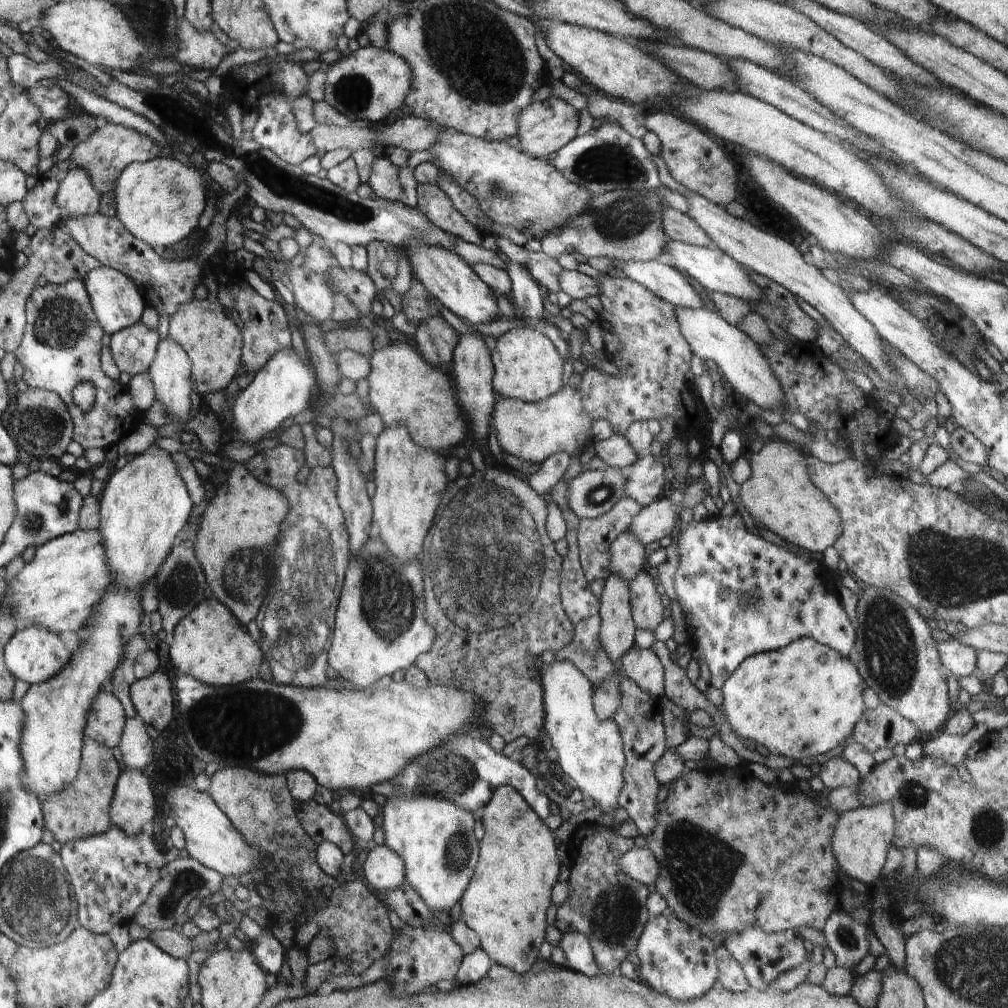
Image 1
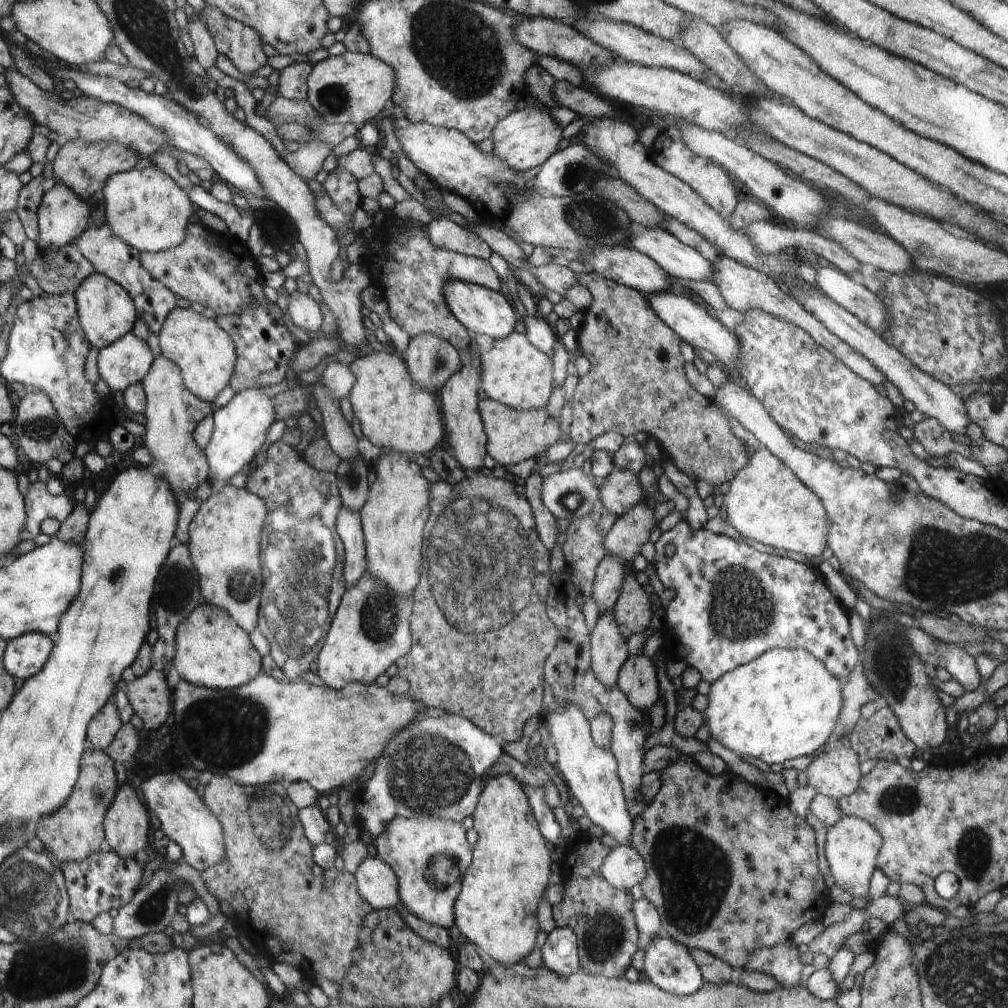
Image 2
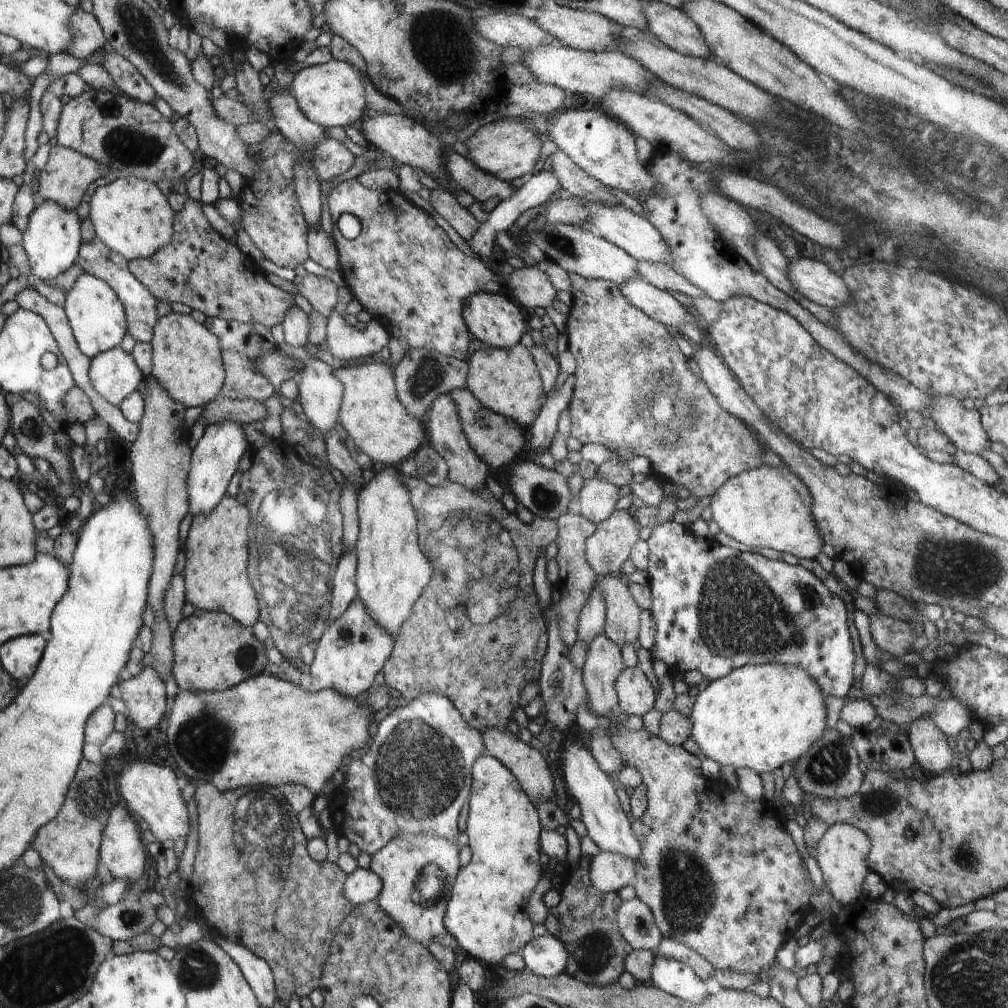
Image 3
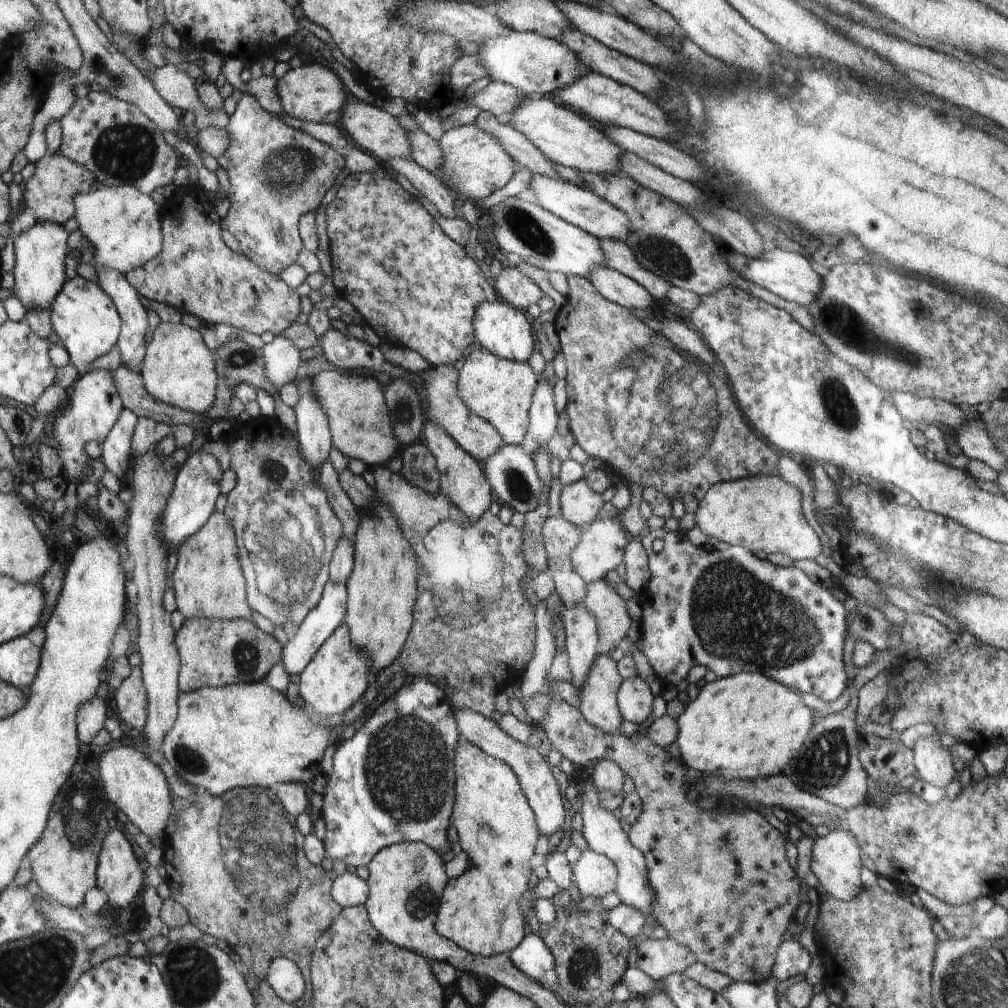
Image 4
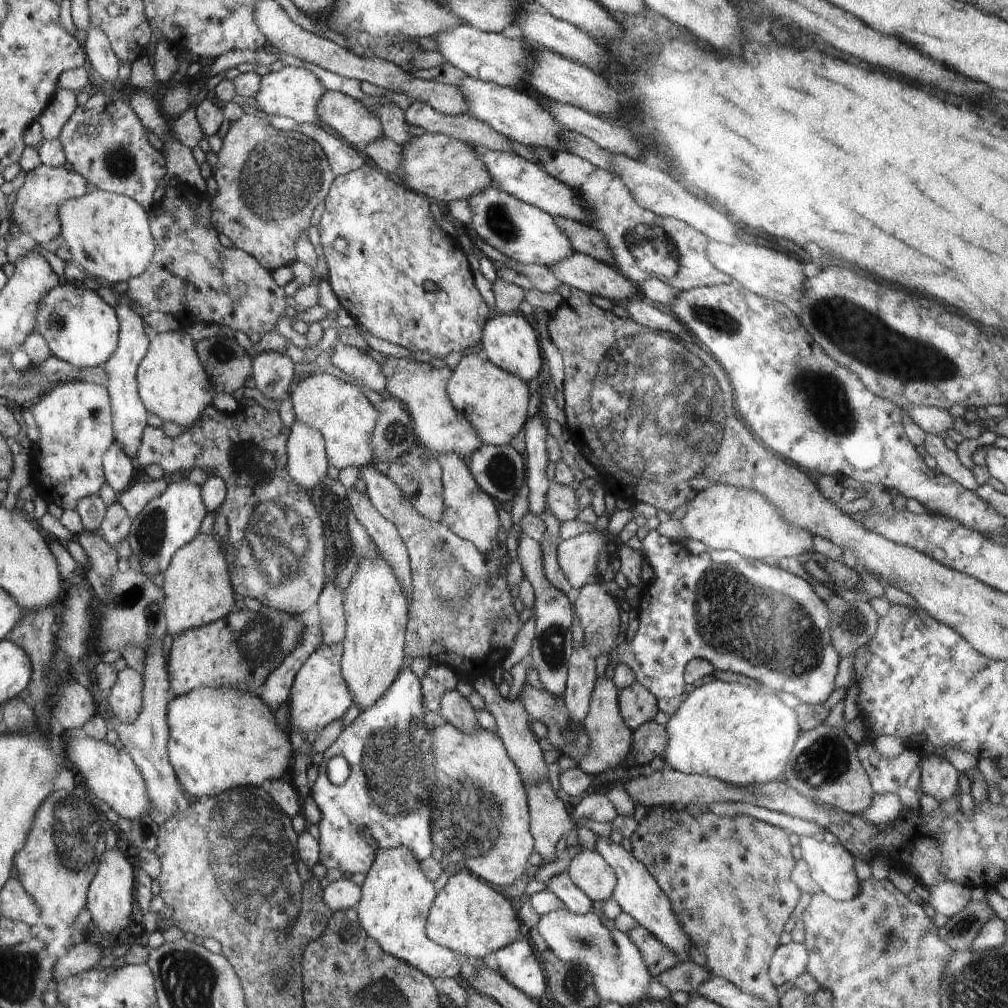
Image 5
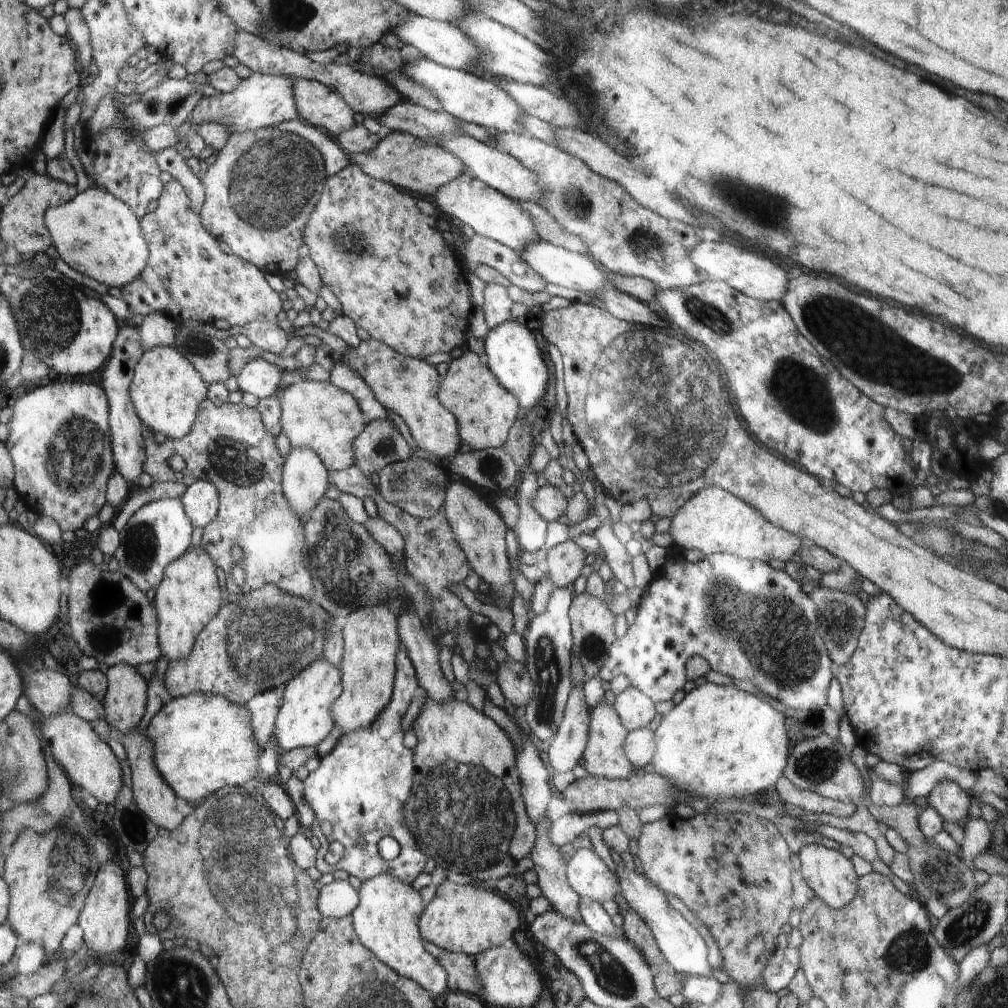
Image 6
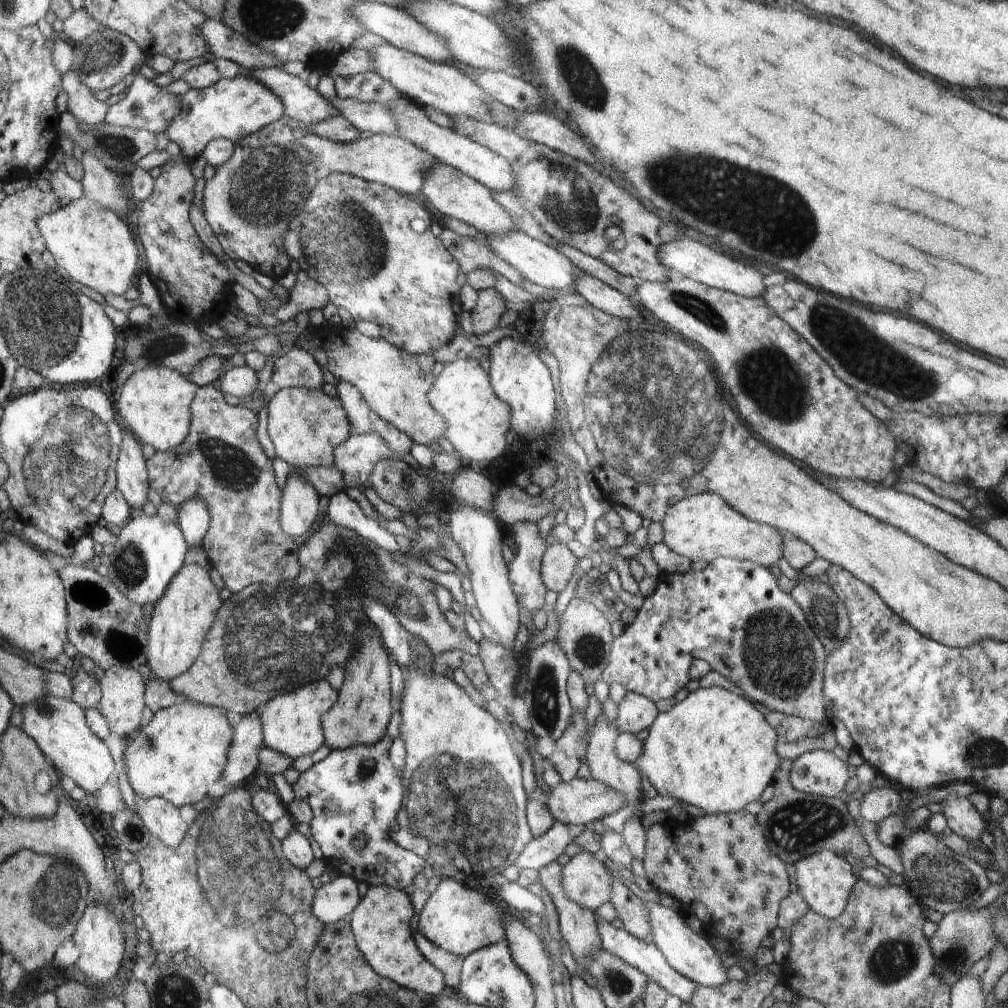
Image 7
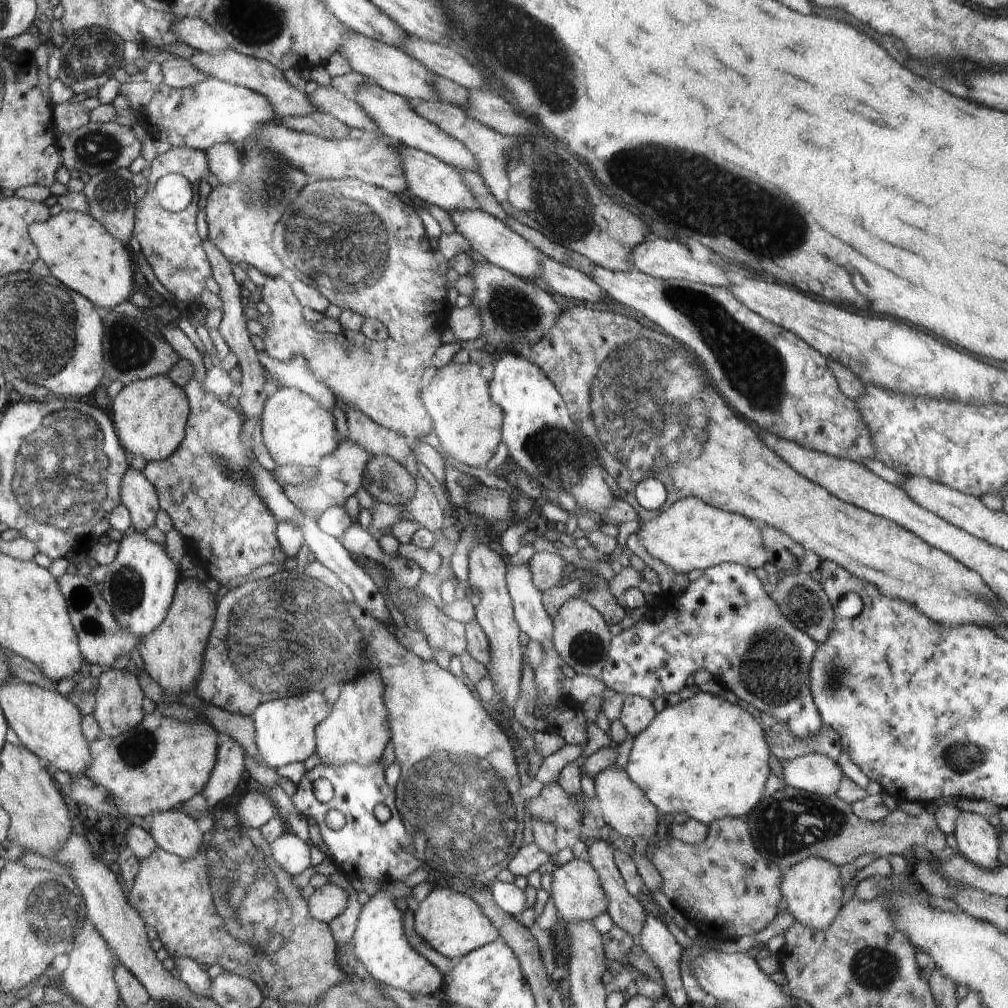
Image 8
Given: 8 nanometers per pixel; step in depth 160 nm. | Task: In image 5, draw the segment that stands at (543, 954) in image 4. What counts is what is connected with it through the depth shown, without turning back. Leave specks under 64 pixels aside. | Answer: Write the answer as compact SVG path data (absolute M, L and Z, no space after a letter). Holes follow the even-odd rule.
M526 940L514 942L497 950L489 958L492 966L517 989L520 989L531 1000L540 1001L540 996L546 992L546 983L542 968L536 960L532 946Z

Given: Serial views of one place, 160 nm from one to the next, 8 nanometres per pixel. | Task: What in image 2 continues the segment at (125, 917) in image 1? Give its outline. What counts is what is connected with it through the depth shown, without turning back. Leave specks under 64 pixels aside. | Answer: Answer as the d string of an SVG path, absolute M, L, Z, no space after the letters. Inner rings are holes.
M114 849L107 852L98 850L81 861L64 863L60 869L70 896L70 910L73 911L71 916L85 923L92 922L99 913L114 913L128 905L140 889L144 876L144 869L136 859L124 858Z

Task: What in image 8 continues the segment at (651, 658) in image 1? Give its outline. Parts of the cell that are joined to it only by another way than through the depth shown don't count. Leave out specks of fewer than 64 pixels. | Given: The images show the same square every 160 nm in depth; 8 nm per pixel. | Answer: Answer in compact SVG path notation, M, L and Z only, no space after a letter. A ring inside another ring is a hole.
M626 695L623 698L619 720L626 732L636 737L656 720L656 710L648 699L637 695Z

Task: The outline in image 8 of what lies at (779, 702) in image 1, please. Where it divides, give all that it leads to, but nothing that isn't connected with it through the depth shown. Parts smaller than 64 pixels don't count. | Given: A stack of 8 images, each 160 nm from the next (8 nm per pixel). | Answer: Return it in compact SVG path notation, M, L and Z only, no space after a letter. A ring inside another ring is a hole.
M700 691L689 700L664 708L648 729L634 737L625 770L664 816L683 813L708 826L722 818L748 817L752 806L762 798L762 788L770 772L770 756L765 728L757 714L748 714L740 704L730 704L718 696Z

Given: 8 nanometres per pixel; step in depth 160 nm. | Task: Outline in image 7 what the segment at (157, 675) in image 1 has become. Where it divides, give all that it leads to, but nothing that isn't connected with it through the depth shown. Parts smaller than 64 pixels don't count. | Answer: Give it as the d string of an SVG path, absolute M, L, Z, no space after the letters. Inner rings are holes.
M112 666L101 681L101 699L97 709L106 718L109 729L120 736L137 731L144 710L144 682L130 666Z

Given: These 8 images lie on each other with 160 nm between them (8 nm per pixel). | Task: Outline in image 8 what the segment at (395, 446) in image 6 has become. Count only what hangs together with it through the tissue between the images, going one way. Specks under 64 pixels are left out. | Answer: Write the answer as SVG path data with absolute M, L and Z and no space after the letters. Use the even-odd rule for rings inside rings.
M346 438L341 446L338 446L338 450L334 450L333 453L324 457L320 465L316 466L316 478L306 480L301 484L285 486L283 491L298 510L316 519L325 513L330 506L345 504L350 496L355 495L360 490L366 464L371 458L372 456L364 447L358 446L350 438Z

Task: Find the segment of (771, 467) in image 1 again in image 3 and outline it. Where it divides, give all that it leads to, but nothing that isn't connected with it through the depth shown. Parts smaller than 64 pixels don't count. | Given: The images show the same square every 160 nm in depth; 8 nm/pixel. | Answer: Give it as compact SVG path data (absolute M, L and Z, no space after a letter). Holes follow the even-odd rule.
M759 466L729 478L712 497L710 510L719 530L742 544L773 547L786 554L816 560L822 550L821 532L812 522L812 499L809 487L786 467Z

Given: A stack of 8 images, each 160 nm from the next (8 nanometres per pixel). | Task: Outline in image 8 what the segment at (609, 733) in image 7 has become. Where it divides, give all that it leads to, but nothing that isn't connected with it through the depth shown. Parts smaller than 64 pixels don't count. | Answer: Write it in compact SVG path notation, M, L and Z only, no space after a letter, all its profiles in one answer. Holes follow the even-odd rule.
M610 767L606 770L602 770L598 776L594 779L594 785L596 787L596 798L598 799L598 805L602 809L602 818L606 825L612 827L616 832L626 836L628 838L638 838L638 836L644 836L647 842L652 840L648 836L654 834L656 830L656 824L658 824L658 814L656 814L656 808L648 800L648 796L645 792L629 778L626 774L626 770L622 768Z

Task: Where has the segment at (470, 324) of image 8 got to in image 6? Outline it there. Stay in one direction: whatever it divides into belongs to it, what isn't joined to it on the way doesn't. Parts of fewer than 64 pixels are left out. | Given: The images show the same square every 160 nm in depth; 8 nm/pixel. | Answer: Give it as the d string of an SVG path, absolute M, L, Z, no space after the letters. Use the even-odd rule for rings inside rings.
M488 283L484 288L484 303L481 309L490 331L513 319L510 308L512 299L507 293L507 288L501 284Z

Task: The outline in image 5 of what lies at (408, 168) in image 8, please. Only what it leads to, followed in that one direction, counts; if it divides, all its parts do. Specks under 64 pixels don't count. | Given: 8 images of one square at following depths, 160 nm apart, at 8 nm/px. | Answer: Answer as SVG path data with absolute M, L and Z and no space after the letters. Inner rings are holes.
M490 187L467 201L474 214L470 224L471 233L516 263L553 267L575 253L568 235L555 223L553 215L517 199L507 191Z

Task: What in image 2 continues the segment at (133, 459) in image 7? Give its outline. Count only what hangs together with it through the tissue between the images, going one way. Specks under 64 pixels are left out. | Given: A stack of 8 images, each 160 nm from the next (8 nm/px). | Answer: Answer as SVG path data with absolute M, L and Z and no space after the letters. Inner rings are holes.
M105 223L102 226L90 225L78 236L74 244L80 249L86 260L89 260L96 271L104 273L108 278L114 279L128 291L130 298L137 307L137 318L142 318L148 326L150 334L158 335L168 313L176 307L180 298L164 284L152 278L152 275L142 266L138 250L128 246L112 229Z

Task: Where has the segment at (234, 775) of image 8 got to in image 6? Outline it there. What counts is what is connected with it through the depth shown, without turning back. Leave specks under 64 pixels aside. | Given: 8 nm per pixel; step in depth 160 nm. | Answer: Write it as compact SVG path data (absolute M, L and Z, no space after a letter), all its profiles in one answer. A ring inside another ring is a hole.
M280 685L276 689L265 690L245 705L251 714L256 740L262 748L273 735L275 720L283 703L284 689L285 686Z

